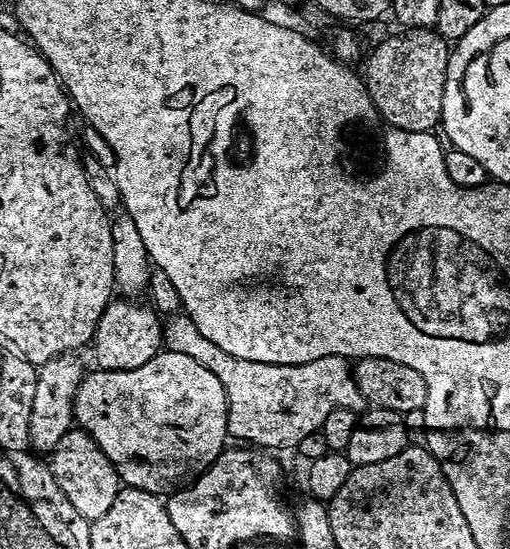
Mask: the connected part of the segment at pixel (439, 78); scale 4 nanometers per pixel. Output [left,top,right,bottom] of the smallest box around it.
[363,27,450,131]

